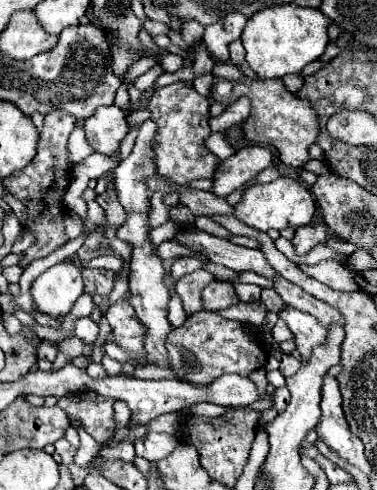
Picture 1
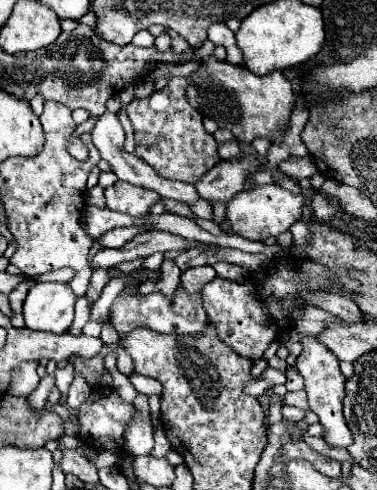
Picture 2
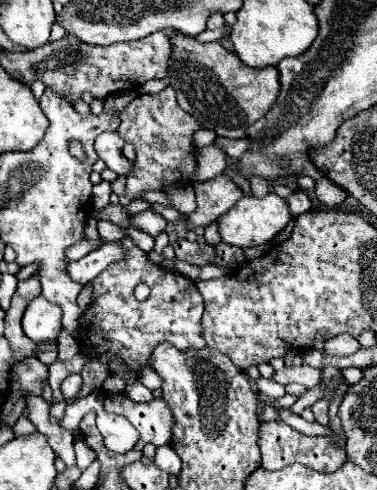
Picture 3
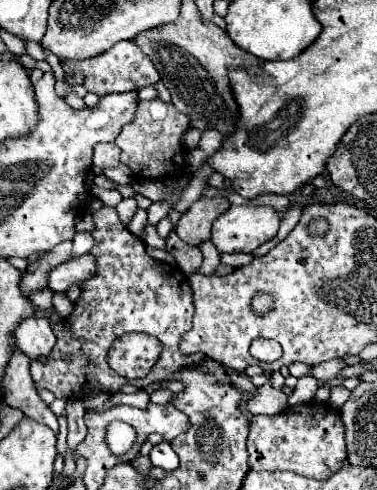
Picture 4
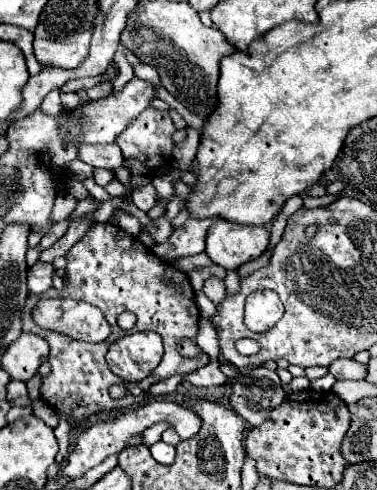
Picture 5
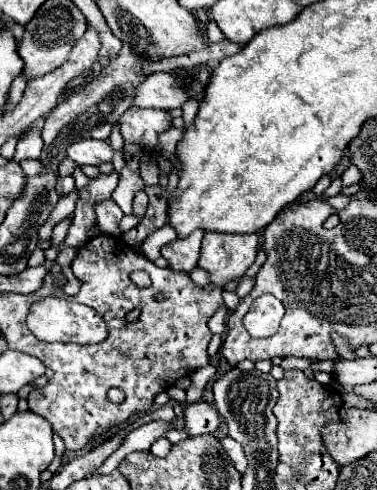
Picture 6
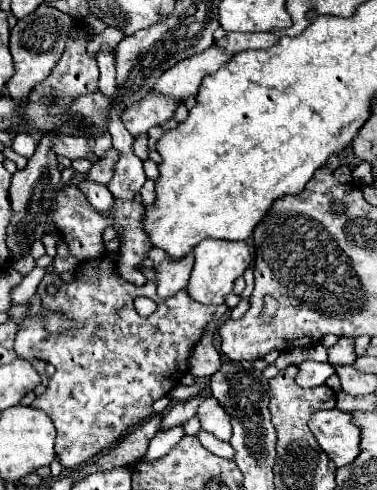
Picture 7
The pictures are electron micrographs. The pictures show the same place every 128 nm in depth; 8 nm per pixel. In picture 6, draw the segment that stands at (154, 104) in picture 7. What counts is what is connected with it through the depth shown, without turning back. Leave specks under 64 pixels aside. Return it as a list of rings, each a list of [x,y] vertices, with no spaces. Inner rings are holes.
[[[130,108],[120,118],[120,130],[126,144],[136,144],[144,152],[154,152],[158,136],[172,126],[172,116],[166,110]]]

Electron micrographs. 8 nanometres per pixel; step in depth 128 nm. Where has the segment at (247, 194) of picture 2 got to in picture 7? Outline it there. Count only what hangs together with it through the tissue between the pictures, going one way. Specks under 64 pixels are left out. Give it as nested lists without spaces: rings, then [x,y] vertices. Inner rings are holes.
[[[202,240],[194,250],[192,250],[196,262],[190,274],[188,282],[188,294],[202,302],[202,304],[222,304],[224,296],[232,292],[234,280],[244,274],[244,270],[252,264],[254,256],[248,248],[246,242],[230,242],[230,240]]]

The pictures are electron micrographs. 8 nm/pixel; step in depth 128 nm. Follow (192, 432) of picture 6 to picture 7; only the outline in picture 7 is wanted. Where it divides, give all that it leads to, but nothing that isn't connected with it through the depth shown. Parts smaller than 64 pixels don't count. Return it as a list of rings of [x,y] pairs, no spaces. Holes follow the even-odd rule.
[[[212,396],[206,398],[198,406],[198,418],[202,424],[202,430],[214,434],[218,440],[230,440],[232,436],[232,426],[230,426],[230,416],[224,412],[224,408],[214,400]]]

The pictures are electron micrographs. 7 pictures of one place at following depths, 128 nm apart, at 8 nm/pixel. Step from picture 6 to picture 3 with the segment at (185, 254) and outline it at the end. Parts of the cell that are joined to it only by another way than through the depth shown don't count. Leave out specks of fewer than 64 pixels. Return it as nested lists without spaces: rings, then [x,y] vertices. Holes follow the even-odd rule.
[[[220,174],[206,182],[196,182],[194,192],[198,208],[186,218],[186,228],[208,226],[242,198],[242,188],[226,174]]]

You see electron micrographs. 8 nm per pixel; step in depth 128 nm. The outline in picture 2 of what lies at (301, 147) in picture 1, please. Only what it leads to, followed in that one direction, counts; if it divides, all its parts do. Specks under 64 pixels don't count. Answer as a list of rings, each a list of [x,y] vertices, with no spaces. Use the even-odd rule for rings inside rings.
[[[212,56],[204,58],[200,70],[188,78],[188,100],[204,116],[214,118],[220,128],[230,130],[240,144],[252,144],[254,138],[268,138],[272,144],[280,144],[290,130],[294,110],[294,92],[284,72],[256,76],[242,66]]]

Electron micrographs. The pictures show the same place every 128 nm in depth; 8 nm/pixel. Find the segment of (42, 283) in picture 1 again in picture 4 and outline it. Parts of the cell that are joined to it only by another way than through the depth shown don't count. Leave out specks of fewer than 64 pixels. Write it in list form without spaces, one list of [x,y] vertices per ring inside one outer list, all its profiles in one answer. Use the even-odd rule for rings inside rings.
[[[30,316],[16,328],[14,332],[18,340],[18,348],[28,354],[30,358],[38,358],[42,354],[50,354],[50,350],[56,344],[56,336],[52,332],[52,324],[48,318],[42,316]]]

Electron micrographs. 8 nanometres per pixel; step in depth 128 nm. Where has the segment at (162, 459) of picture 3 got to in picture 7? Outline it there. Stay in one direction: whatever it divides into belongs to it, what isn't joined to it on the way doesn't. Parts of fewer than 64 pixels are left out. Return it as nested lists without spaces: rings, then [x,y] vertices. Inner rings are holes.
[[[176,426],[176,428],[170,428],[170,430],[160,430],[152,440],[150,440],[150,446],[148,446],[148,452],[144,456],[144,460],[156,460],[156,458],[162,458],[166,456],[174,446],[176,442],[180,442],[180,438],[184,436],[182,432],[182,426]]]

